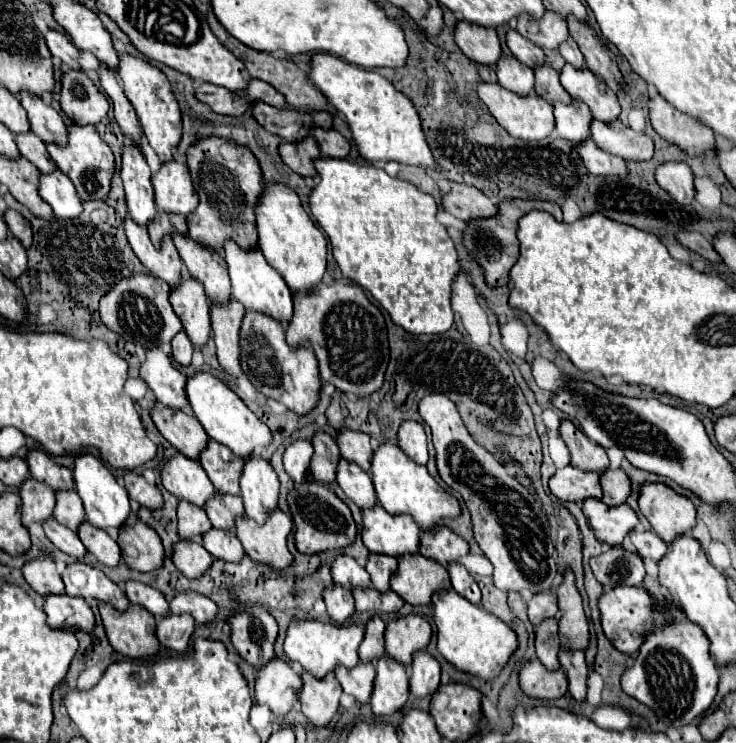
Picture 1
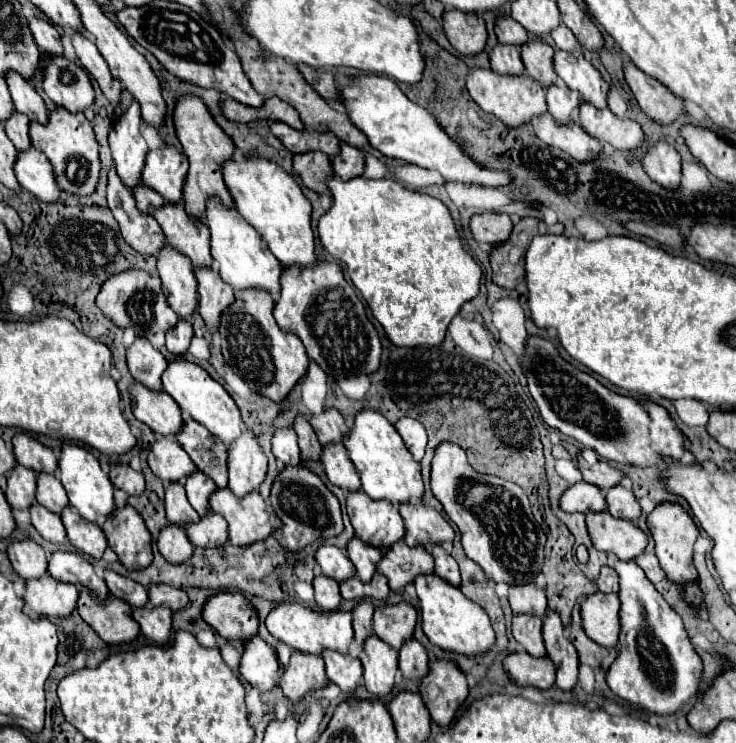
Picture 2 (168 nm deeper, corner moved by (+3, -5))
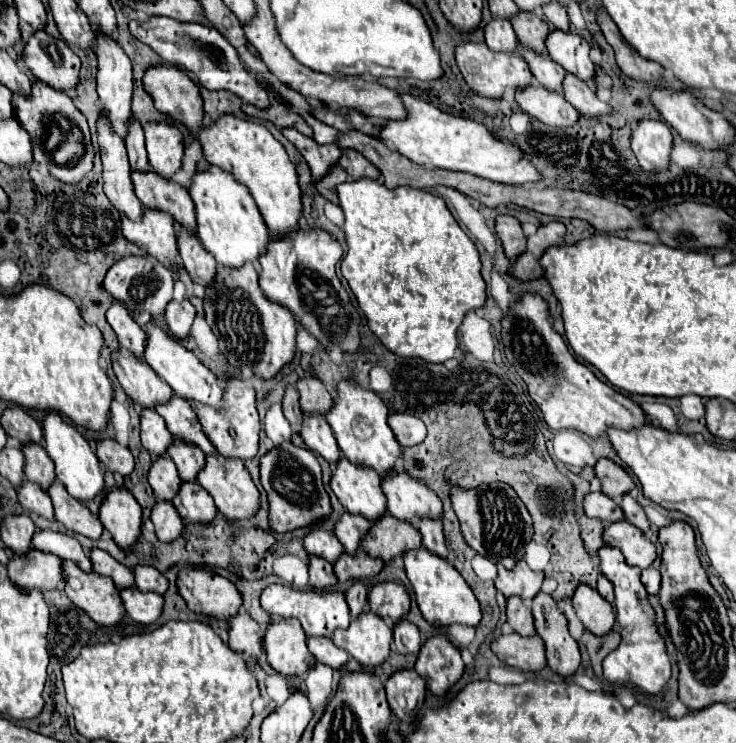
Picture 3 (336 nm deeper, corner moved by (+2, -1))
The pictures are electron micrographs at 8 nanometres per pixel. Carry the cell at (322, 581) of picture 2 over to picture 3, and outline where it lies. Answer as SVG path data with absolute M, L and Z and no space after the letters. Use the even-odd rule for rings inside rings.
M312 556L308 568L310 568L310 588L328 590L328 588L334 588L338 584L338 580L334 578L334 568L330 562Z

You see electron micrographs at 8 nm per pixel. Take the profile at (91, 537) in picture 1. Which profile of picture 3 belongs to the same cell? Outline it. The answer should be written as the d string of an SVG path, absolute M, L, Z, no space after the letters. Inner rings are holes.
M56 480L54 486L50 486L48 490L52 504L54 504L54 512L56 512L56 520L60 524L64 524L68 530L82 534L86 538L98 540L102 536L102 522L90 514L90 510L82 504L82 502L74 502L74 498L70 498L70 494L66 494L66 488Z

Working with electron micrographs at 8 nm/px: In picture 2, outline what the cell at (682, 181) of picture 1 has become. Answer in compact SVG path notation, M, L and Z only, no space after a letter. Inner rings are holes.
M655 142L647 146L647 152L643 154L643 170L649 174L649 178L663 188L675 190L681 184L681 156L677 150L667 142Z

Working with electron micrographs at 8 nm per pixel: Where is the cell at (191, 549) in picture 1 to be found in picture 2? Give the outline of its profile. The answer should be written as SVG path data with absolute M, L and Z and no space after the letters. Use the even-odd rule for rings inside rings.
M167 524L157 538L157 548L159 552L169 560L169 562L185 562L193 554L193 544L189 542L185 528L183 526L173 526Z

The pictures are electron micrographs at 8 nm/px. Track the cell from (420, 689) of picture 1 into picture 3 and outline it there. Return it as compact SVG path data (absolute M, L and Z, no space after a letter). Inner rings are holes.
M406 618L394 626L394 644L400 654L418 654L420 652L420 630Z

